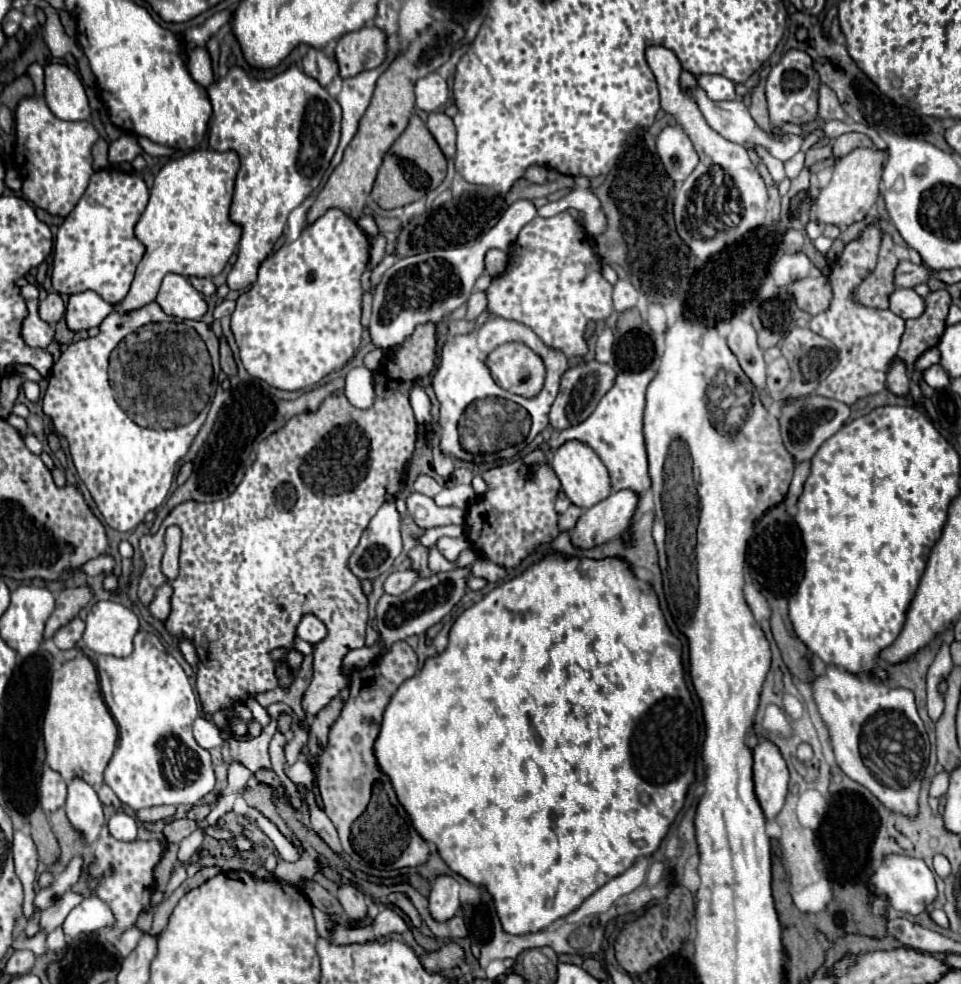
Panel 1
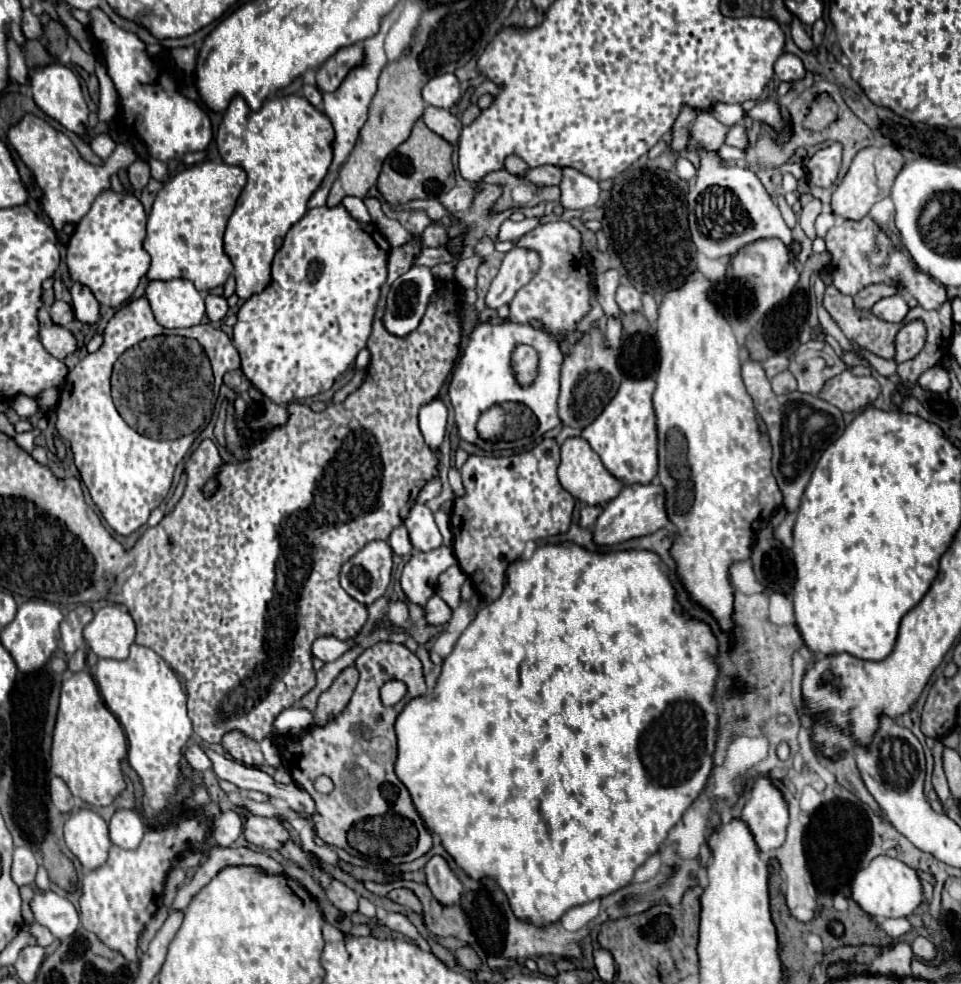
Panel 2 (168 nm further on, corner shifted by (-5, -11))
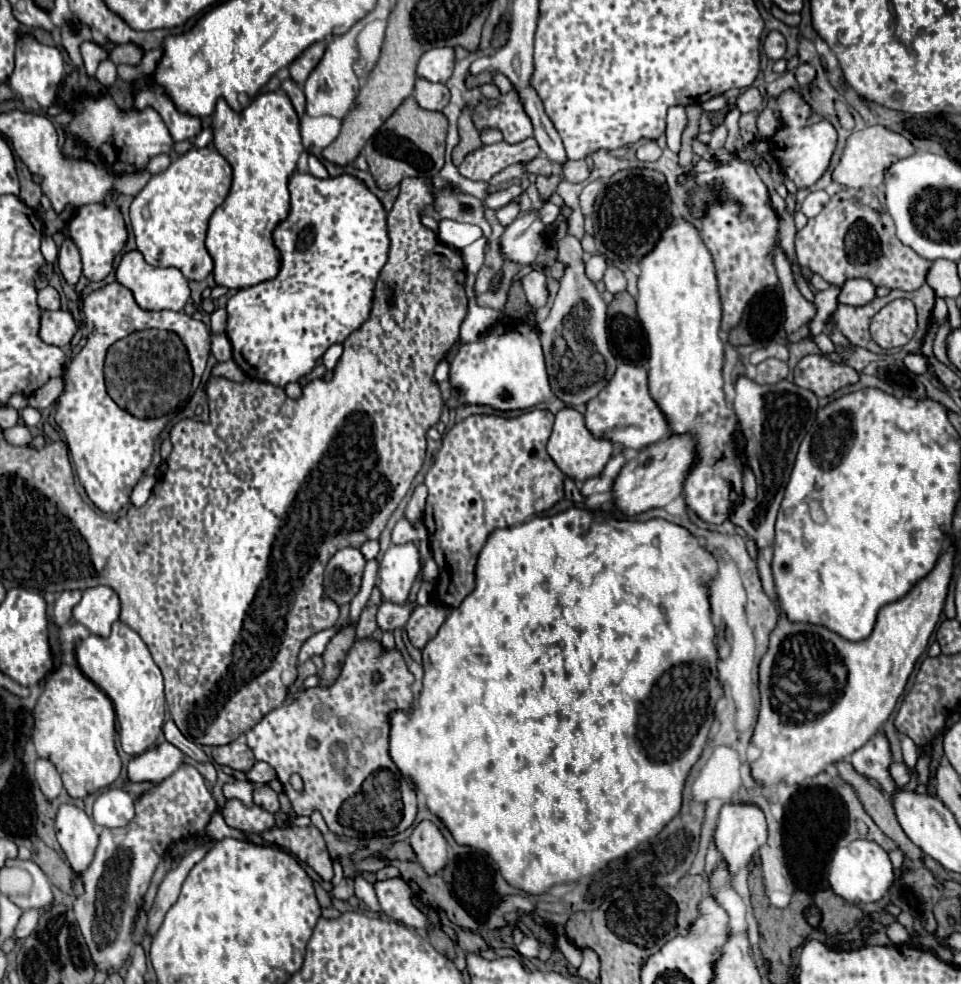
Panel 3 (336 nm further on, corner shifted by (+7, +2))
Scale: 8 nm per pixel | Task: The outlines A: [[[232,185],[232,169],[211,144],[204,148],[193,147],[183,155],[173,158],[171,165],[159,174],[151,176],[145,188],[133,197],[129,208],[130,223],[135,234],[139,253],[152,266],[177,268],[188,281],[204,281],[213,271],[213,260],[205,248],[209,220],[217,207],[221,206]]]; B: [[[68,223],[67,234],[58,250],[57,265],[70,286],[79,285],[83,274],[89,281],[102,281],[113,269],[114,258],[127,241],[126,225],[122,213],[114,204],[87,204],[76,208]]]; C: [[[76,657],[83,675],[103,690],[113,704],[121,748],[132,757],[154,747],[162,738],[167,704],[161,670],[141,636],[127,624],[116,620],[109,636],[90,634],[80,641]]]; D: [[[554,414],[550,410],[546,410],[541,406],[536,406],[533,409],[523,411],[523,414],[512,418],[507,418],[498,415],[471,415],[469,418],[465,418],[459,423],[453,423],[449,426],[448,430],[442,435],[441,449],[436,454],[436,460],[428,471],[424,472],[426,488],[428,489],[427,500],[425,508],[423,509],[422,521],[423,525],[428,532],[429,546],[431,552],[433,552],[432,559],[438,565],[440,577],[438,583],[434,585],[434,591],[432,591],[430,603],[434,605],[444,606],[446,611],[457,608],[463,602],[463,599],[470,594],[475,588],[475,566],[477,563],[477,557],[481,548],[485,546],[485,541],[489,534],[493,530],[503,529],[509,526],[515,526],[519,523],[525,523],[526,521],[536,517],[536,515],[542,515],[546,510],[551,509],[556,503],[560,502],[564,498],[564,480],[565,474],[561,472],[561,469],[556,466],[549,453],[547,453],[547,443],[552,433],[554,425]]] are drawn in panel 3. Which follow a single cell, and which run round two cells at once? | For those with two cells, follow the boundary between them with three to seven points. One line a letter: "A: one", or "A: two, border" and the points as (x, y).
A: one
B: two, border (67, 233), (79, 250), (82, 273)
C: one
D: one

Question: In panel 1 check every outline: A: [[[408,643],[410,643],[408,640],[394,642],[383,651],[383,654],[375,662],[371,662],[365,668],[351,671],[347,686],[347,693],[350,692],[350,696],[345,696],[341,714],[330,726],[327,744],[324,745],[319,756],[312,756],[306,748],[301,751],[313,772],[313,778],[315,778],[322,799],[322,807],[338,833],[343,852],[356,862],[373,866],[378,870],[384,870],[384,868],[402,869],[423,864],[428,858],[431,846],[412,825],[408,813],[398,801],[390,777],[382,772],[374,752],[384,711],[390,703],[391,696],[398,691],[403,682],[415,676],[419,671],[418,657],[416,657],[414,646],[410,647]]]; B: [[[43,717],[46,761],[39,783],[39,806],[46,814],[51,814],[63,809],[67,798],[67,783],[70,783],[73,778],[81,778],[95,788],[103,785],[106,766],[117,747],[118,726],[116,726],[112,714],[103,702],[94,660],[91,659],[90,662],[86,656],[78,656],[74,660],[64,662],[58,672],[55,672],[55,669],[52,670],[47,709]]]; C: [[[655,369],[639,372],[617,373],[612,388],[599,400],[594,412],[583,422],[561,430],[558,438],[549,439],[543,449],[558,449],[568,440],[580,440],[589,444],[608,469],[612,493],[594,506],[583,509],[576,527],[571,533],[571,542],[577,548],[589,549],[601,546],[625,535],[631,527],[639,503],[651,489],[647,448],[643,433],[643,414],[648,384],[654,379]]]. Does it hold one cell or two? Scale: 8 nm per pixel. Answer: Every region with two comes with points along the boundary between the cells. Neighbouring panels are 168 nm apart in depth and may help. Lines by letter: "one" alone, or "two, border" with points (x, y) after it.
A: one
B: two, border (44, 765), (46, 764), (51, 767), (66, 783)
C: two, border (612, 491), (628, 488), (632, 489), (642, 498)

